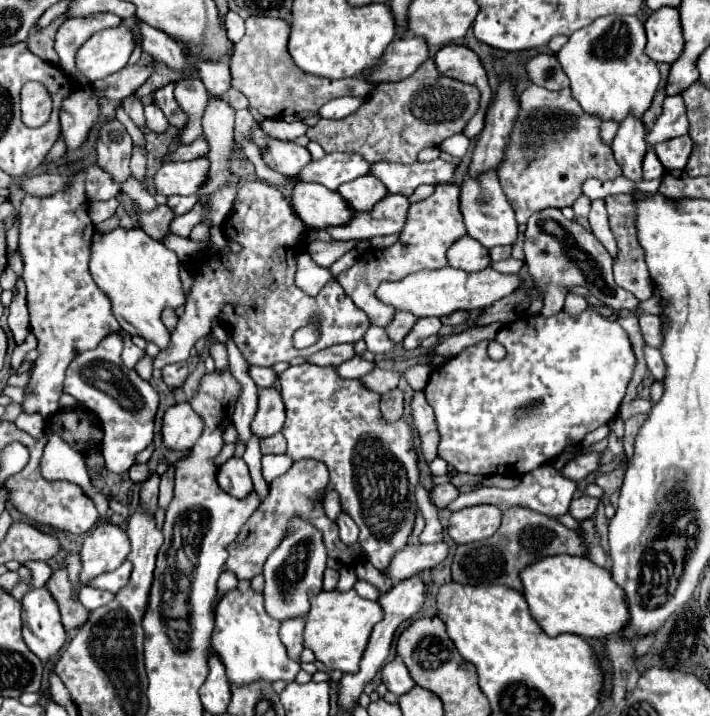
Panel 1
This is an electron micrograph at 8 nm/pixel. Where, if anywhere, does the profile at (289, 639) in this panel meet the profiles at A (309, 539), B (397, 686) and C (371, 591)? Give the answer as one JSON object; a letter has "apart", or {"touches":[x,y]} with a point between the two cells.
{"A":{"touches":[293,617]},"B":"apart","C":"apart"}

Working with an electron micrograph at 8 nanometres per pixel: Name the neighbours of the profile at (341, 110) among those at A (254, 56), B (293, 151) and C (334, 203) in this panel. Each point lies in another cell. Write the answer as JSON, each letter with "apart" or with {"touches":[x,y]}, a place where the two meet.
{"A":{"touches":[338,97]},"B":"apart","C":"apart"}

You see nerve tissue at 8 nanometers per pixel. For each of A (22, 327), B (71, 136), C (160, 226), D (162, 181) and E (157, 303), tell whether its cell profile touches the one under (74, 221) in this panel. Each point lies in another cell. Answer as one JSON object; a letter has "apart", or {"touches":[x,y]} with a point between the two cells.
{"A":{"touches":[26,304]},"B":"apart","C":"apart","D":"apart","E":{"touches":[99,287]}}

